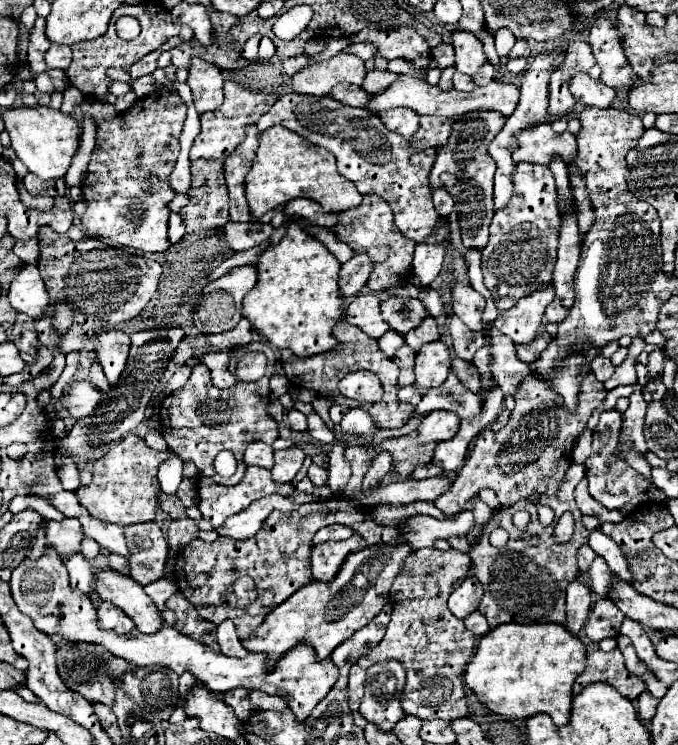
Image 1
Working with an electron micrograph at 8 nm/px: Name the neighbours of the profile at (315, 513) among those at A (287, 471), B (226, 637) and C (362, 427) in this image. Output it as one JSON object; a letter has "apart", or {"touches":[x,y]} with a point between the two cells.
{"A":"apart","B":{"touches":[234,626]},"C":"apart"}

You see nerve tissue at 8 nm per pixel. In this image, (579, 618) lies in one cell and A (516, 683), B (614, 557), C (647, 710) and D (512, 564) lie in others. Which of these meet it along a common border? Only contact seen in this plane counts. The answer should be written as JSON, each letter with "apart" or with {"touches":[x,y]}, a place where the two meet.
{"A":{"touches":[570,631]},"B":"apart","C":"apart","D":{"touches":[565,600]}}

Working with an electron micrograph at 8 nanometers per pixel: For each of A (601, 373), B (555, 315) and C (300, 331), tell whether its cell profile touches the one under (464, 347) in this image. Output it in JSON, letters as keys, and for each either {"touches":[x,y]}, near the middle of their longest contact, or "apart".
{"A":"apart","B":"apart","C":"apart"}

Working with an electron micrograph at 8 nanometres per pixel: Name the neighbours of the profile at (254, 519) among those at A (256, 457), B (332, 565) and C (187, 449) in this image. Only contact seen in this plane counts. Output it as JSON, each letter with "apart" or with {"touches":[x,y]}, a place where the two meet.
{"A":"apart","B":"apart","C":"apart"}

